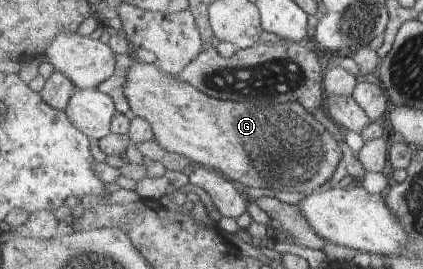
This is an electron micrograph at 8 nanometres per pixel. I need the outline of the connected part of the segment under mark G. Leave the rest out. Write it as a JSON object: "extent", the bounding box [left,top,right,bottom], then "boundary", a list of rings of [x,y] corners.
{"extent":[123,59,343,195],"boundary":[[[137,59],[123,75],[126,76],[124,94],[127,95],[131,115],[151,122],[155,140],[164,150],[184,154],[194,166],[218,170],[228,180],[240,182],[243,186],[269,187],[274,191],[310,195],[334,176],[338,164],[343,161],[343,144],[328,130],[328,126],[324,126],[324,122],[320,122],[320,118],[316,118],[300,102],[261,104],[217,99],[174,75],[164,73],[155,63]]]}

